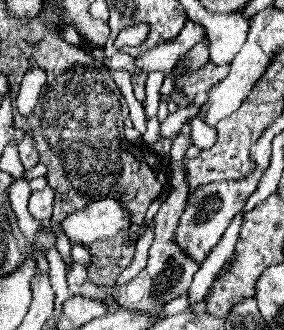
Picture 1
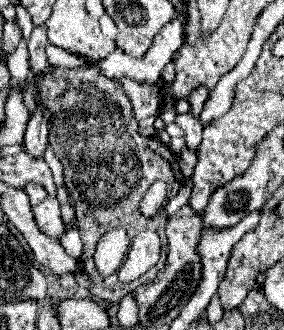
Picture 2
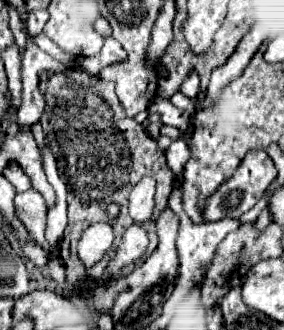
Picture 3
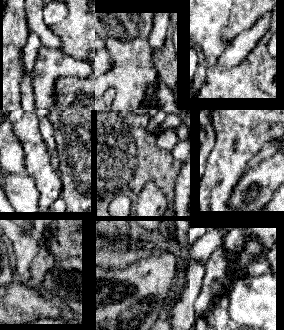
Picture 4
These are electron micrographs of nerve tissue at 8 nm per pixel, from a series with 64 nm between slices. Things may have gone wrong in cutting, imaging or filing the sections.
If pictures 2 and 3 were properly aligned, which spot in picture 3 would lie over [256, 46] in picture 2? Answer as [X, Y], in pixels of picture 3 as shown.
[250, 48]

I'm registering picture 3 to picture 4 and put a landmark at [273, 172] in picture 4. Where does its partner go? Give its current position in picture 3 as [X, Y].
[259, 175]

